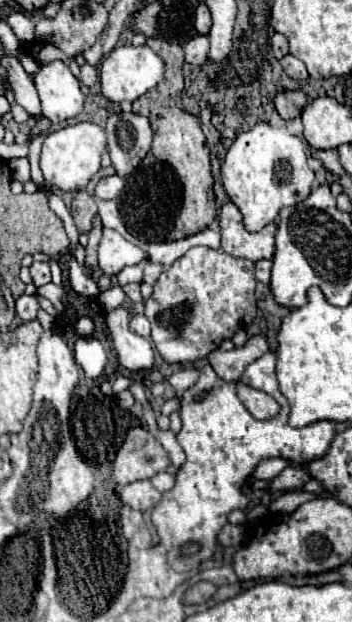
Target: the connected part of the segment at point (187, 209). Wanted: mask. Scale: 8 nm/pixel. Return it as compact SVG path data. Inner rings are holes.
M149 38L147 46L165 62L165 74L155 88L151 88L149 92L139 96L139 100L133 102L133 112L145 114L151 120L151 128L155 128L155 134L147 158L141 162L135 174L127 178L127 186L121 194L119 208L125 226L129 226L129 230L137 234L137 238L141 236L147 238L147 242L163 242L163 240L179 240L207 228L215 220L217 208L215 208L215 194L213 194L209 148L205 146L205 136L201 132L199 118L185 112L177 104L177 94L183 90L183 50L179 44L169 44L165 40L155 40L155 38Z

